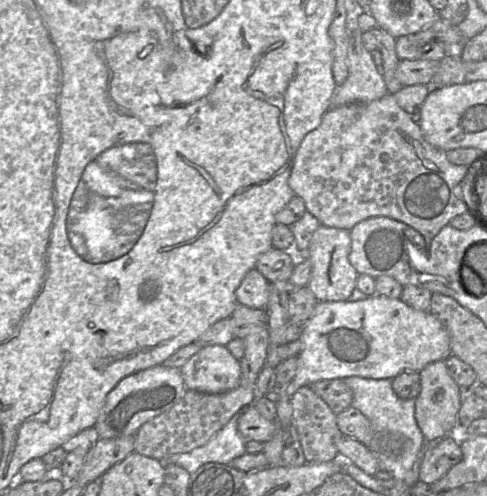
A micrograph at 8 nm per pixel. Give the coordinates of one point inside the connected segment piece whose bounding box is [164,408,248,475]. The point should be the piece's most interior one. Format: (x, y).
(227, 444)

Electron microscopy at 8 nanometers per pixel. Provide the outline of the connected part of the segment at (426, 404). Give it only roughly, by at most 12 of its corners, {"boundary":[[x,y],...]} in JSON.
{"boundary":[[445,360],[419,374],[415,419],[424,440],[458,433],[467,391]]}

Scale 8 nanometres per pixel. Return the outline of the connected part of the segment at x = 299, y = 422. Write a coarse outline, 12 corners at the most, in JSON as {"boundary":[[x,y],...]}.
{"boundary":[[310,386],[292,397],[307,463],[340,458],[336,414]]}

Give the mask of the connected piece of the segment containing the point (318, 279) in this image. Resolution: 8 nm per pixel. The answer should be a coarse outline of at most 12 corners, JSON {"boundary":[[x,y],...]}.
{"boundary":[[322,226],[305,256],[318,302],[347,301],[357,271],[350,230]]}

